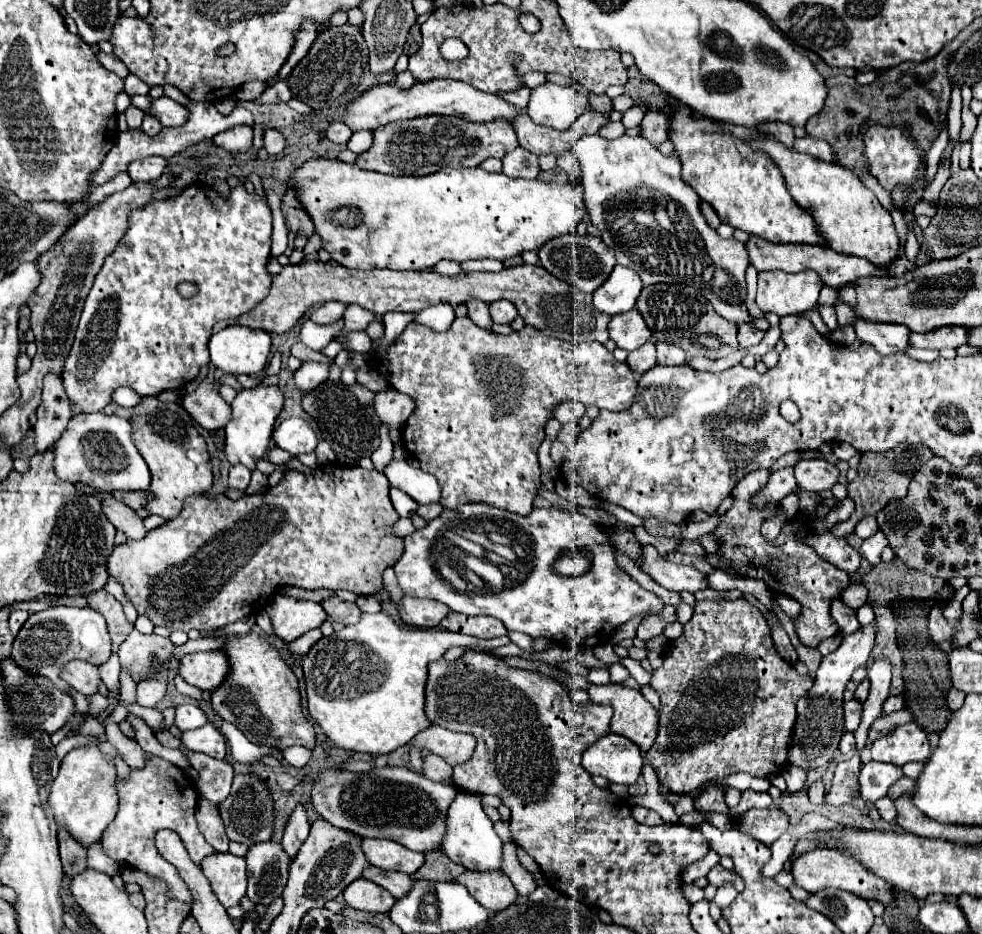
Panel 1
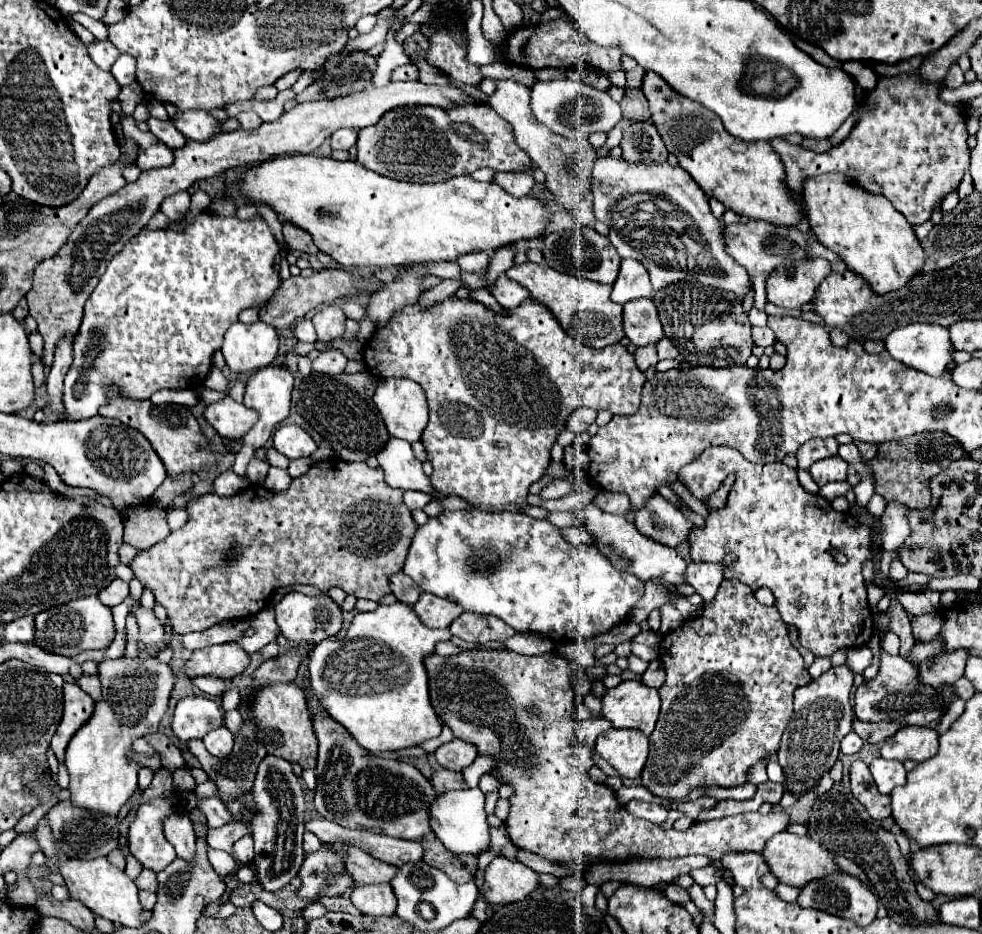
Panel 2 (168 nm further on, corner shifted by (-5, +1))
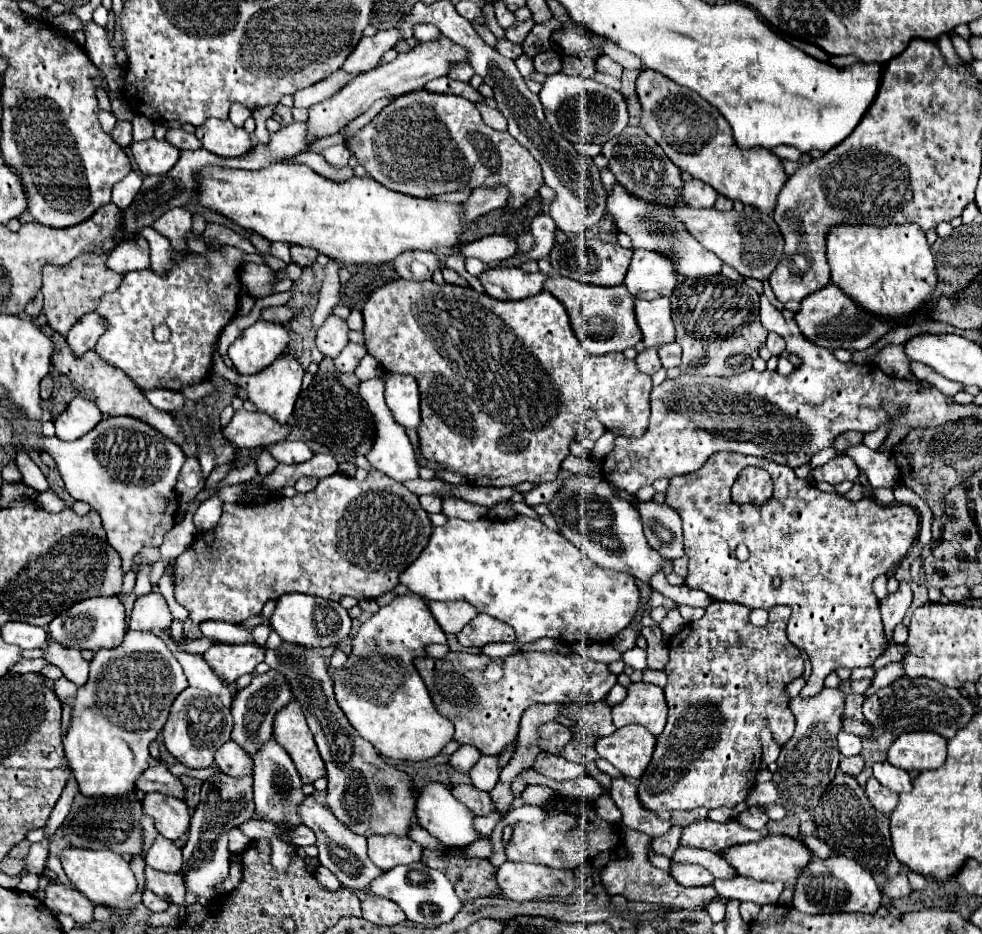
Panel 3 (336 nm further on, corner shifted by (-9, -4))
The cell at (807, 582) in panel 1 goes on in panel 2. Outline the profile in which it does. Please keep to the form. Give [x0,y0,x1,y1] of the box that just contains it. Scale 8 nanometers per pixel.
[678,447,874,657]

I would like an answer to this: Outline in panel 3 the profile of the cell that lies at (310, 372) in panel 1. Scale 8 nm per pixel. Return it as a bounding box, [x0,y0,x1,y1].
[334,344,366,372]

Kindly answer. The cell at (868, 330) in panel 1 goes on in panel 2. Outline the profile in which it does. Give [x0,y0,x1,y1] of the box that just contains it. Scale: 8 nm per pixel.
[884,323,954,375]

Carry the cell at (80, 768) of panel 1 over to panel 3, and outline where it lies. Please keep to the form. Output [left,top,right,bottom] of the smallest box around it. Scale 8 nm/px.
[62,630,188,798]

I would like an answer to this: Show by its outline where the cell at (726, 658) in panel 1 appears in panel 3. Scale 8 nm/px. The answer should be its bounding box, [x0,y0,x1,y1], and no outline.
[640,602,804,812]

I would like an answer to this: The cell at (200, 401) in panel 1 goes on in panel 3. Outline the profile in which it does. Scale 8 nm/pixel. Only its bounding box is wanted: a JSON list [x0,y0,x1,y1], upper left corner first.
[224,410,290,448]

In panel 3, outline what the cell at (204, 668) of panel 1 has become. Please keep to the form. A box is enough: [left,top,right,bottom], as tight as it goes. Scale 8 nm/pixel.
[204,644,264,682]

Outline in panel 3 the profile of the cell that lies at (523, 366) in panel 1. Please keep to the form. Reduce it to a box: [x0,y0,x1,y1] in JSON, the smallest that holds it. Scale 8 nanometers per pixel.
[364,280,652,486]

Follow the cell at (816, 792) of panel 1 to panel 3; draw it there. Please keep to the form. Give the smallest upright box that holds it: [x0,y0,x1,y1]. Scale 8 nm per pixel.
[840,756,864,776]

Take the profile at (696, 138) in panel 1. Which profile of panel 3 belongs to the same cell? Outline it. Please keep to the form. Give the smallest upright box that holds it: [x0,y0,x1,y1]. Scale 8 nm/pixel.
[636,70,788,214]

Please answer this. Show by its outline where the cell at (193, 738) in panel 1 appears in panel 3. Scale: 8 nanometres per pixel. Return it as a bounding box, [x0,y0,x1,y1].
[214,740,252,776]

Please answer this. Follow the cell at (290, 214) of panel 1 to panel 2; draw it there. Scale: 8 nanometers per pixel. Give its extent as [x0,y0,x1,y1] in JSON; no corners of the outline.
[284,223,318,255]

